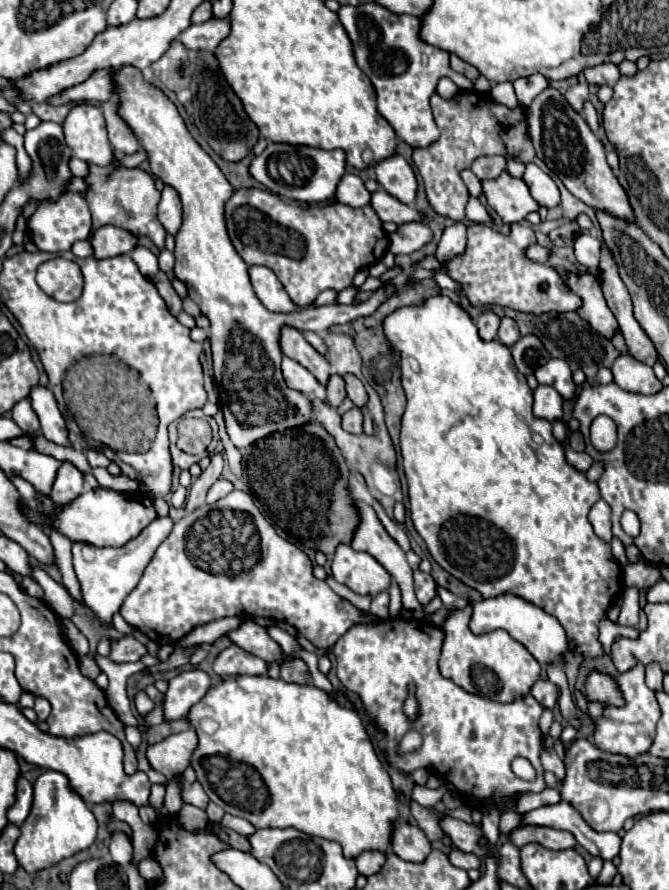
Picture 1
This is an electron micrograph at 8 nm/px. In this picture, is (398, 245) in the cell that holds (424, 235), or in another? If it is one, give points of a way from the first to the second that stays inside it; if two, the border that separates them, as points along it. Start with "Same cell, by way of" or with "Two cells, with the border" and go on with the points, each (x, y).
Same cell, by way of (404, 245)

